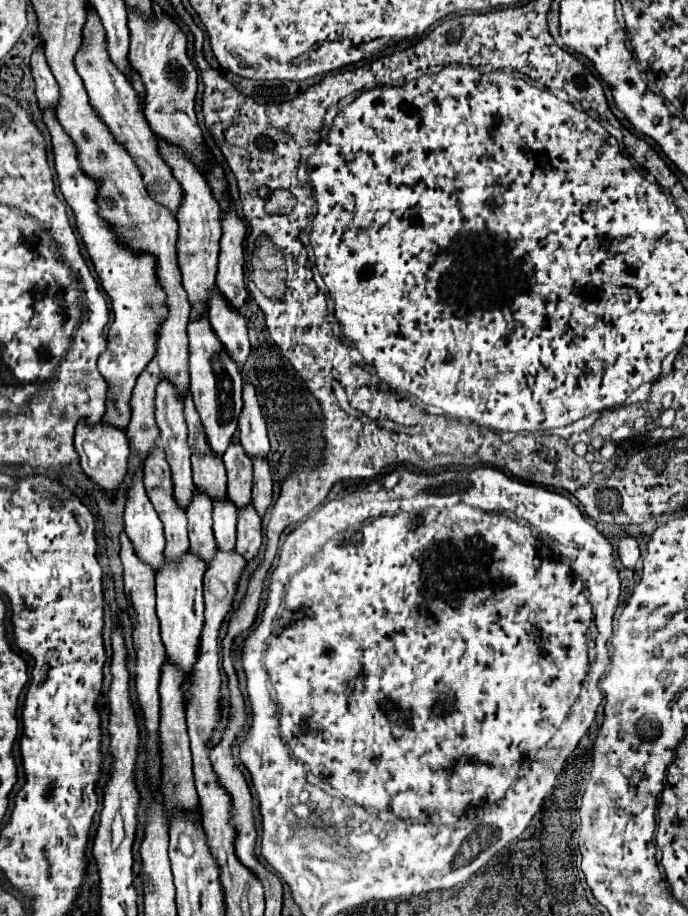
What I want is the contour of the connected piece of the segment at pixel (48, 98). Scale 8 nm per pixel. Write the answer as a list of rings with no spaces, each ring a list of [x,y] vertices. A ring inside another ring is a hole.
[[[35,49],[31,55],[31,71],[33,71],[33,79],[37,83],[37,101],[39,101],[39,109],[45,111],[49,109],[49,105],[53,105],[53,109],[57,109],[57,101],[59,101],[59,89],[57,89],[57,81],[45,61],[43,49]]]

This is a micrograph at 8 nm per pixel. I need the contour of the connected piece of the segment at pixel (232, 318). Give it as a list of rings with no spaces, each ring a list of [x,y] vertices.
[[[217,287],[213,289],[213,297],[209,297],[209,323],[229,355],[243,365],[249,355],[245,317],[243,313],[237,313],[237,309],[229,309],[229,305],[225,305],[225,297],[217,293]]]

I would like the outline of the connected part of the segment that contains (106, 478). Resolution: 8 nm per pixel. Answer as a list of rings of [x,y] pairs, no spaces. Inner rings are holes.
[[[81,419],[75,429],[75,449],[79,453],[83,471],[97,485],[113,491],[123,481],[125,471],[127,471],[129,443],[127,443],[127,435],[121,429],[105,429],[105,425],[101,425],[101,421],[97,425],[89,425],[85,419]],[[85,439],[95,441],[107,453],[107,457],[95,469],[89,467],[89,459],[83,451]]]

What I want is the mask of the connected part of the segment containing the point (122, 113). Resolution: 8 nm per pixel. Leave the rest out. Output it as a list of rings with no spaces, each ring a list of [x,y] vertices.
[[[87,9],[85,31],[83,31],[83,43],[75,57],[75,67],[89,93],[89,103],[93,105],[93,109],[97,109],[97,115],[101,117],[101,121],[105,121],[109,133],[113,133],[113,137],[117,137],[117,141],[121,141],[121,145],[129,149],[133,161],[137,161],[137,167],[141,169],[141,177],[145,181],[145,189],[149,189],[153,201],[159,201],[159,205],[165,205],[171,213],[177,213],[177,205],[181,205],[181,185],[177,185],[173,171],[169,169],[167,161],[161,157],[157,149],[157,137],[153,135],[149,123],[145,121],[141,97],[137,97],[137,91],[109,61],[109,55],[105,53],[103,25],[97,13],[89,9]]]

